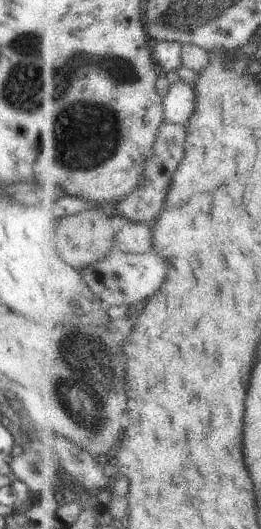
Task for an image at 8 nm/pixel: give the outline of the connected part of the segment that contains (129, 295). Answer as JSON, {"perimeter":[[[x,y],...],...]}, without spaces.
{"perimeter":[[[114,249],[110,256],[83,271],[85,281],[107,306],[136,306],[150,300],[168,278],[168,264],[162,256],[148,253],[125,253]]]}

